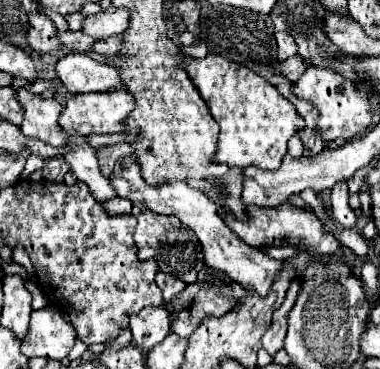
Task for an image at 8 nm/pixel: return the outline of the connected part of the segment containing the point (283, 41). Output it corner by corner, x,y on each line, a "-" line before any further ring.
276,32
276,44
278,44
278,54
276,54
276,58
282,62
282,60
286,60
286,58
290,58
290,56
296,56
296,42
294,42
294,38
290,36
290,34
286,34
286,32

